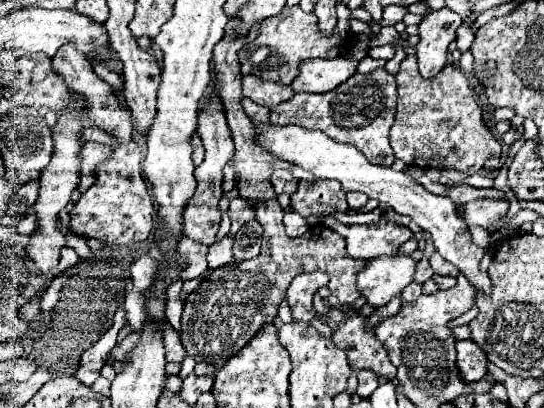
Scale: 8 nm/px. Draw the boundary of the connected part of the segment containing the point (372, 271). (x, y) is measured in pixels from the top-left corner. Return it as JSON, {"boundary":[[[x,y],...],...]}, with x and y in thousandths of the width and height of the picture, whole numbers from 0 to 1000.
{"boundary":[[[754,623],[699,627],[658,672],[658,711],[680,750],[706,750],[761,686],[768,642]]]}

